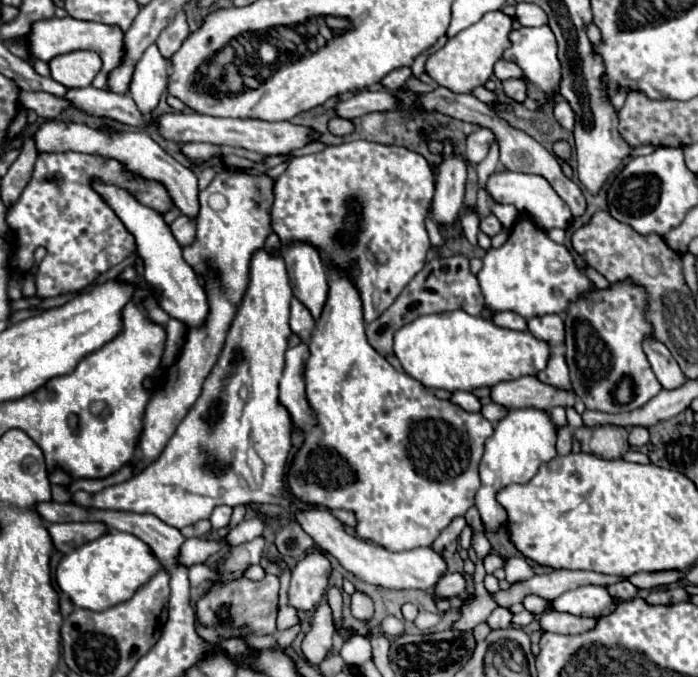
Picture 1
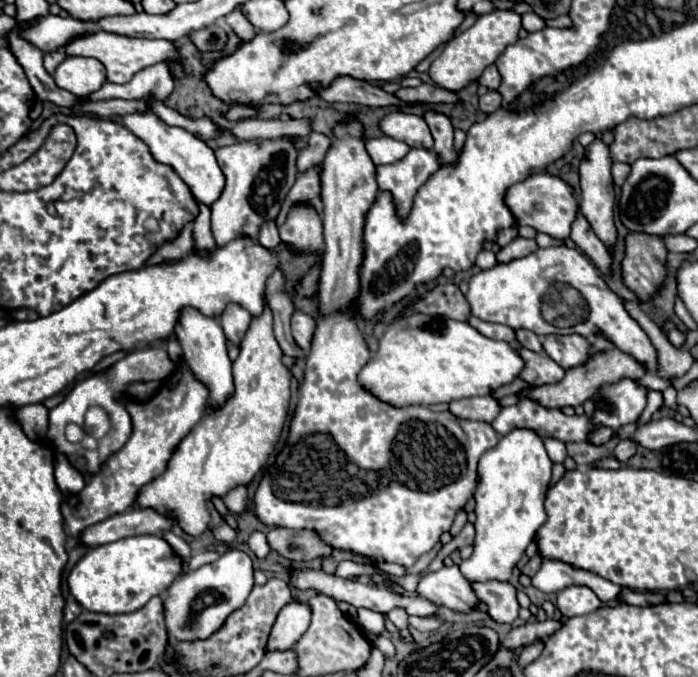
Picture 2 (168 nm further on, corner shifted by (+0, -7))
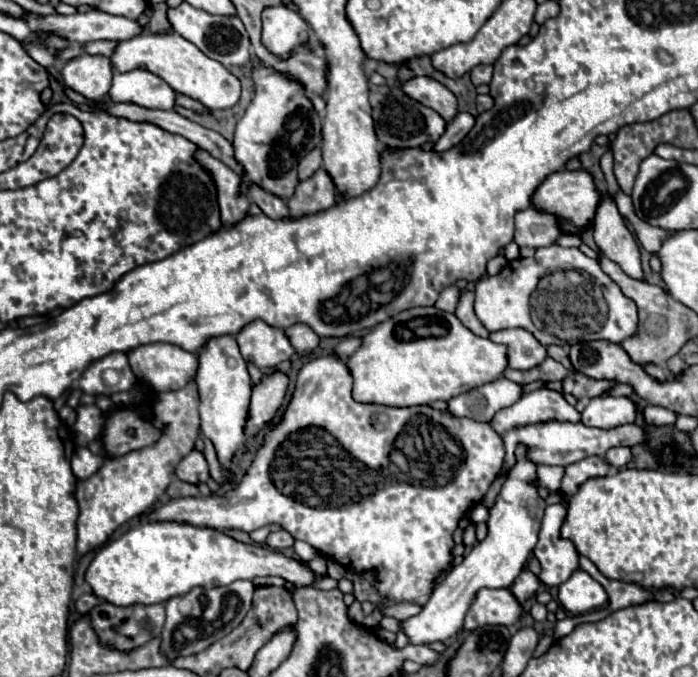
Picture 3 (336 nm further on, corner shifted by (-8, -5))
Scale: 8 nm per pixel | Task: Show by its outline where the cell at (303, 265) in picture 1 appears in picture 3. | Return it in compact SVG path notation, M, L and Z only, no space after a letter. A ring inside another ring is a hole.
M319 169L313 177L309 177L307 181L301 181L297 185L287 207L291 211L291 217L299 219L305 215L327 211L335 203L337 203L335 185L333 185L331 177L323 169Z

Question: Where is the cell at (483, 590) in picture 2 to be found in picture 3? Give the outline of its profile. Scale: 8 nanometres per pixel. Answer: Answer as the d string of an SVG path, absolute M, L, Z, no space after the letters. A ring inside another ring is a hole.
M523 571L515 583L509 587L509 591L513 593L513 597L519 601L519 603L525 603L529 597L535 595L535 591L539 589L541 581L531 573L531 571Z

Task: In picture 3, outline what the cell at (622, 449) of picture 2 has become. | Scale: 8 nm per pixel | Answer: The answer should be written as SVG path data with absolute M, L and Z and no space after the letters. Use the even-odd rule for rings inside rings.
M615 447L615 449L609 449L605 453L605 457L607 457L607 463L611 467L621 469L621 467L625 467L631 461L631 449L629 447Z

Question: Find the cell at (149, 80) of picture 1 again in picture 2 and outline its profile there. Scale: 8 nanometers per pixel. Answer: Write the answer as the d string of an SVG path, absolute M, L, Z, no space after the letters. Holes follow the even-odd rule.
M153 113L125 115L123 117L123 125L127 129L131 129L137 137L141 137L147 143L151 155L159 163L171 165L177 171L177 175L189 185L189 189L193 191L193 195L195 195L195 199L199 203L211 207L211 203L215 203L219 199L219 195L223 193L223 187L225 187L225 175L223 175L221 167L217 165L217 159L215 159L213 149L205 141L201 141L199 137L195 137L193 133L189 133L185 129L165 125Z

